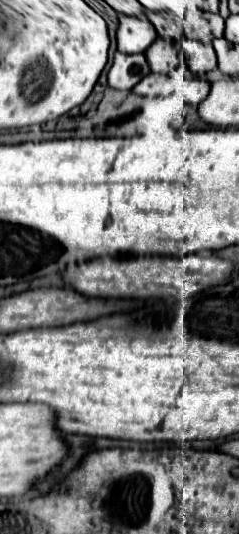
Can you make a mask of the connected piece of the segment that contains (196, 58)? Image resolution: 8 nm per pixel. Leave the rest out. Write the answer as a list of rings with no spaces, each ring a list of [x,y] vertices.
[[[185,39],[183,51],[187,57],[187,65],[195,75],[205,75],[217,67],[217,57],[211,45],[203,45],[203,43]]]

